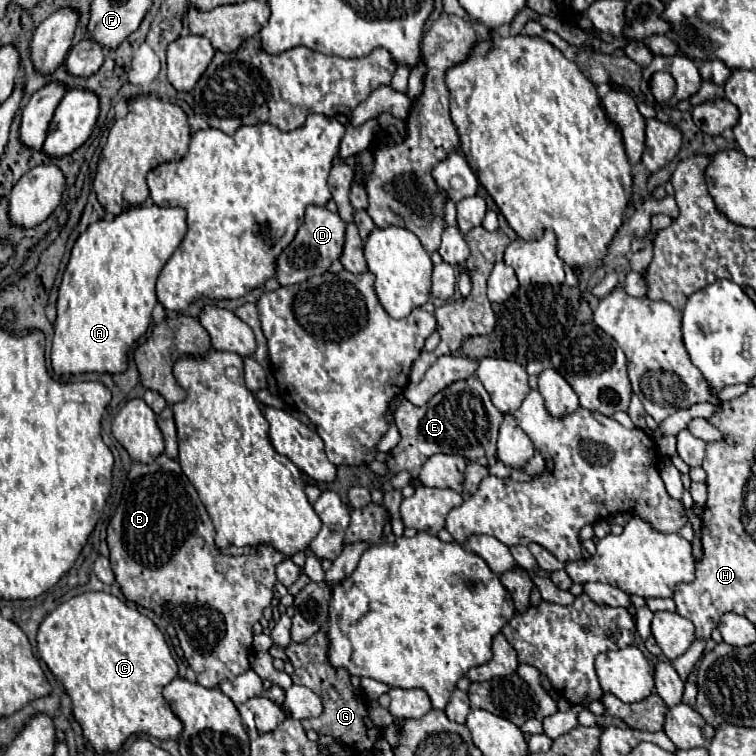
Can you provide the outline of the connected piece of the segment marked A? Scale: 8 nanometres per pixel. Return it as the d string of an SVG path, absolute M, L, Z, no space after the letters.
M141 205L117 215L113 221L97 221L79 235L73 245L69 265L63 273L57 299L57 319L51 365L57 375L79 375L79 373L123 373L127 371L127 353L135 341L147 331L151 311L157 305L155 281L175 253L187 233L187 215L183 209Z

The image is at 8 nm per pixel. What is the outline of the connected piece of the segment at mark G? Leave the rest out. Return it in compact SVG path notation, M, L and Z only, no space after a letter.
M319 631L317 635L313 635L311 639L307 639L303 643L291 643L285 649L285 653L287 653L287 657L291 659L291 663L295 667L295 675L291 679L295 683L299 683L299 685L307 685L323 701L323 713L319 717L315 717L315 719L303 719L301 721L303 727L341 741L343 745L351 747L353 753L375 751L375 743L381 737L381 729L375 727L373 721L369 719L367 701L359 693L359 689L355 689L351 685L349 673L343 667L333 667L329 663L329 639L327 639L327 633Z

